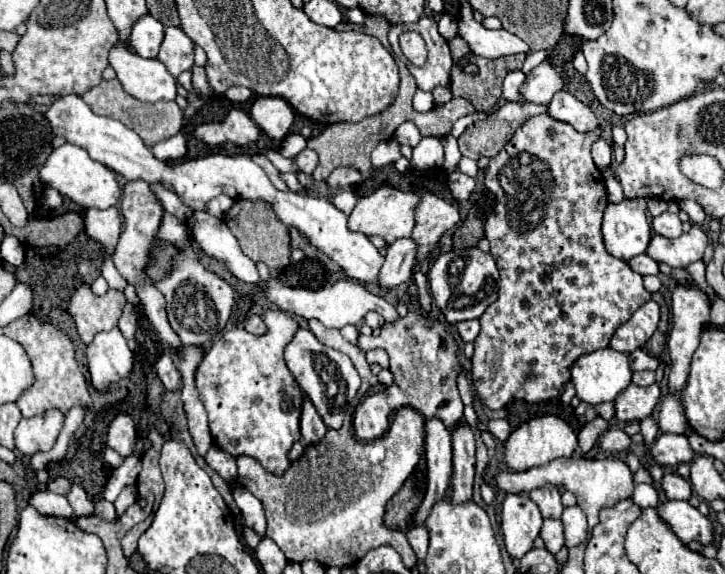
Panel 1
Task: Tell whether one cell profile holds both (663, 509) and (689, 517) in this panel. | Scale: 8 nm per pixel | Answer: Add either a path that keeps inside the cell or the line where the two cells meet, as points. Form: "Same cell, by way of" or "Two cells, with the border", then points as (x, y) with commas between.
Same cell, by way of (676, 513)

